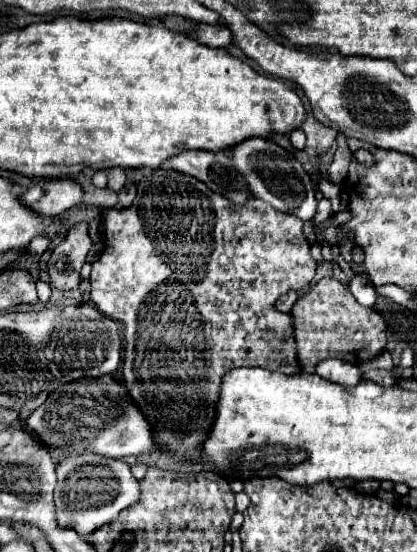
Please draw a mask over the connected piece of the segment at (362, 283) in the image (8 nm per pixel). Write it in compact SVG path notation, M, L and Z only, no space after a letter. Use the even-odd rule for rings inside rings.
M356 274L348 283L348 287L360 305L364 305L364 307L376 305L376 293L374 293L374 287L368 278L361 278L361 275Z

